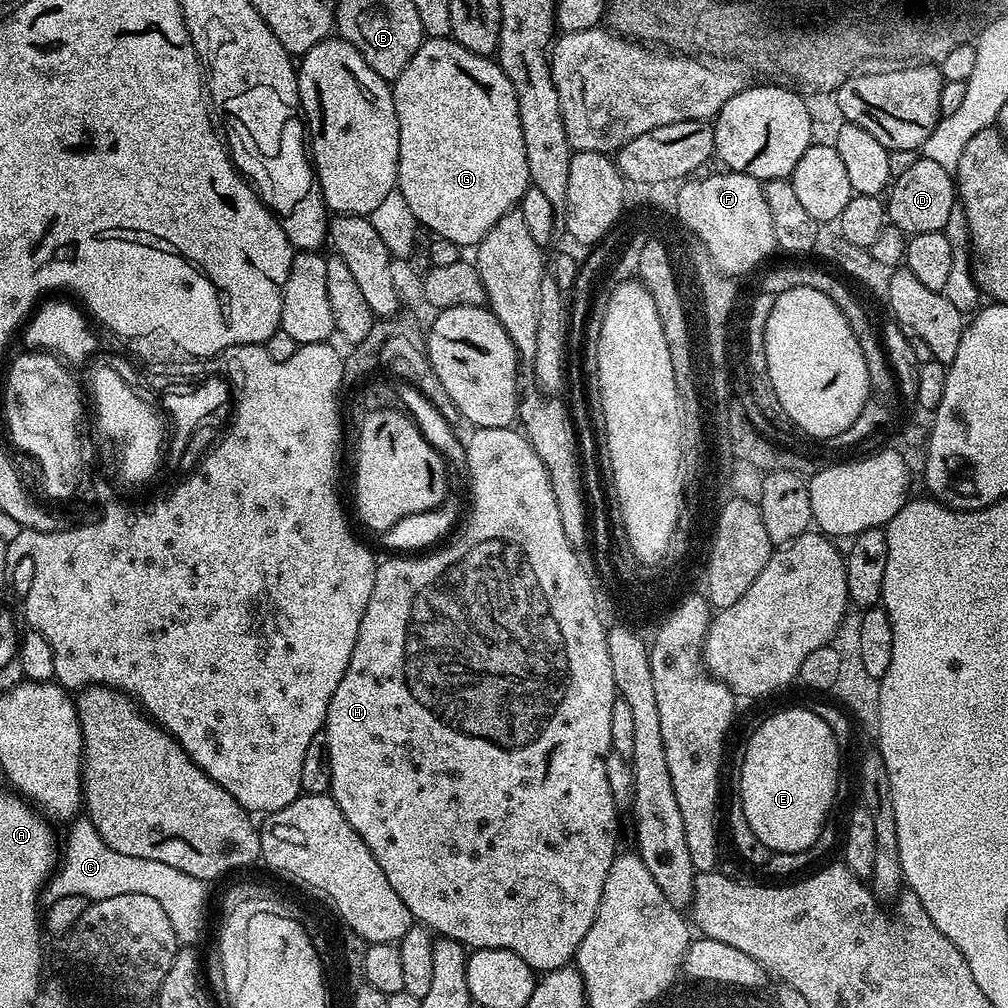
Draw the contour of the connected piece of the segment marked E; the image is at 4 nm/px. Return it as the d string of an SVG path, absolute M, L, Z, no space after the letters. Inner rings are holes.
M811 707L784 708L753 730L740 764L738 807L773 853L805 851L818 838L836 800L840 752L830 726Z

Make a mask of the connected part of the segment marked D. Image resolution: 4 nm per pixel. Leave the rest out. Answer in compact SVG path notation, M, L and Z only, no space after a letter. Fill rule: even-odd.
M913 159L900 177L891 181L886 192L886 220L908 236L942 232L953 208L958 205L958 189L953 173L942 170L938 162Z

